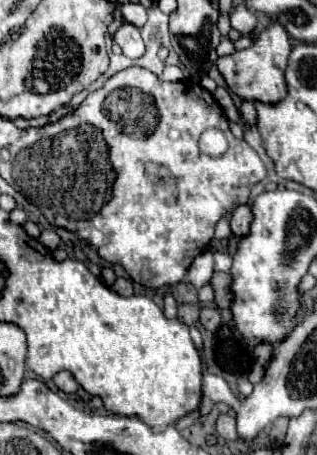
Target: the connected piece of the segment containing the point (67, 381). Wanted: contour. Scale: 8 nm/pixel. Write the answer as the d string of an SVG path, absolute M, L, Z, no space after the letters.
M59 371L59 373L53 377L53 381L55 381L55 385L57 385L61 391L65 391L65 393L75 393L77 387L79 387L79 383L75 381L75 377L73 377L69 371Z

